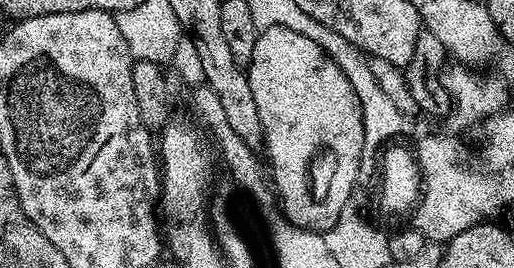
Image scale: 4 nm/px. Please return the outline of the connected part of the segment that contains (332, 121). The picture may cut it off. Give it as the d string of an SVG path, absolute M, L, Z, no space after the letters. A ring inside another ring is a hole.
M273 26L261 31L256 40L256 48L252 48L252 60L246 70L248 84L252 88L252 97L256 99L256 109L260 111L260 124L262 125L262 140L264 151L270 157L268 160L268 174L274 177L272 181L273 189L282 197L280 209L287 220L294 226L299 226L302 230L315 230L325 232L331 230L344 208L348 204L352 188L358 185L358 173L362 163L362 149L364 148L364 120L362 119L362 105L344 72L337 66L329 54L325 54L316 44L316 40L310 40L308 36L300 36L300 32L292 32L292 28L283 26Z

